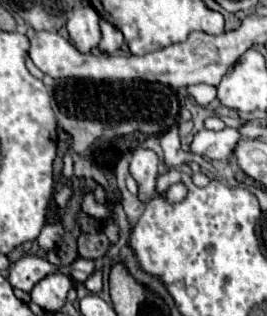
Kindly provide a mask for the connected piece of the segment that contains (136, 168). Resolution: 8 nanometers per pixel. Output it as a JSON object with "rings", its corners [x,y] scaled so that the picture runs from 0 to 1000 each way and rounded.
{"rings":[[[551,468],[498,475],[483,544],[521,576],[521,627],[536,639],[581,620],[588,525],[596,525],[596,494],[573,475],[551,475]]]}

